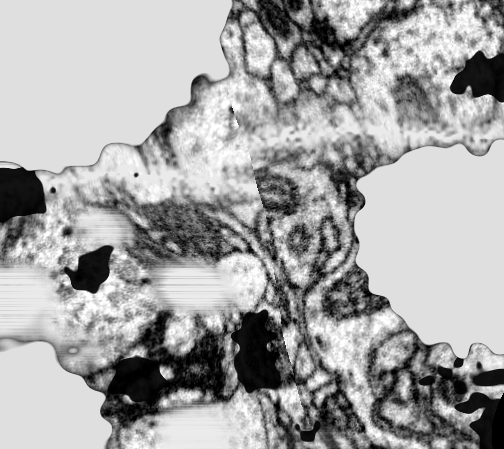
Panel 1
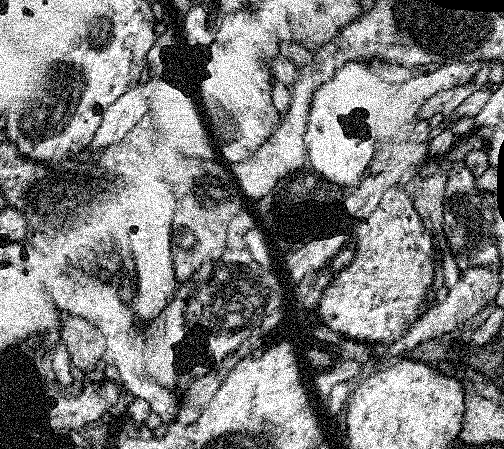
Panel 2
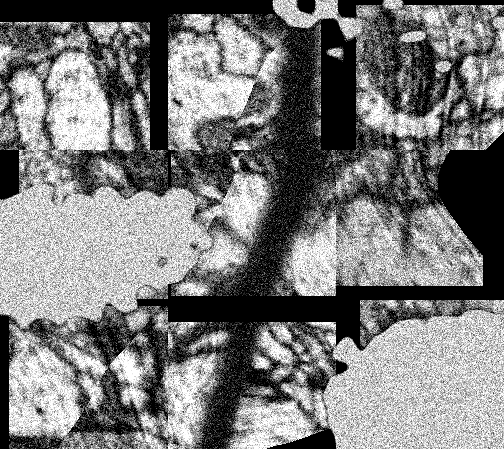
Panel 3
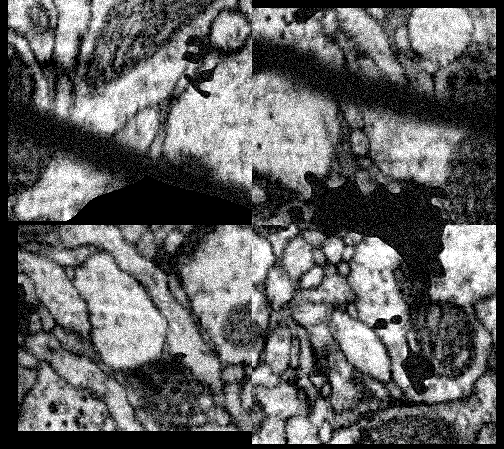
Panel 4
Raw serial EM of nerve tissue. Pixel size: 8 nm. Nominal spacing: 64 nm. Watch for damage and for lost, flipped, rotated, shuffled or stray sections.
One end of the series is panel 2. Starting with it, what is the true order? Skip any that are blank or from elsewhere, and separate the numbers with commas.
2, 4, 1, 3

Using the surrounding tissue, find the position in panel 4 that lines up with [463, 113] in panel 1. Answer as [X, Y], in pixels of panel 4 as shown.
[467, 295]

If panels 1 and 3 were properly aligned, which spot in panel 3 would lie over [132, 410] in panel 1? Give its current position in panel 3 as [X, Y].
[160, 335]

